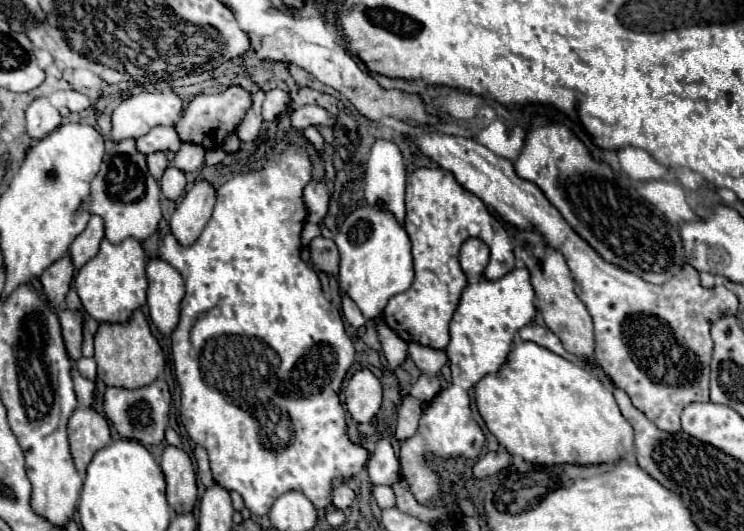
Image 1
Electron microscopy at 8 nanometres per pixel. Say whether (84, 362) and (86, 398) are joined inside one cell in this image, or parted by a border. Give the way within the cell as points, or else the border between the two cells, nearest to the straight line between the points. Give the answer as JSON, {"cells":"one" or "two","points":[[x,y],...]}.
{"cells":"two","points":[[75,366],[85,377],[87,377],[87,379],[94,380]]}

